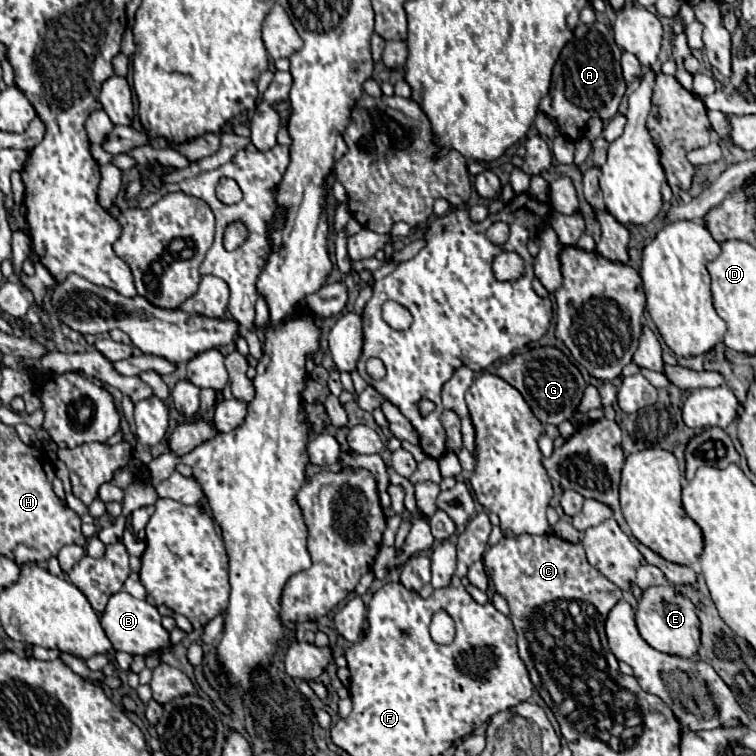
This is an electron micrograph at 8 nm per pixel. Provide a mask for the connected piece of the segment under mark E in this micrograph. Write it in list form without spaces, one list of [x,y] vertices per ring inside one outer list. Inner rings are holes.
[[[650,586],[642,592],[636,606],[636,626],[640,636],[656,650],[692,658],[700,646],[700,620],[696,606],[674,586]]]

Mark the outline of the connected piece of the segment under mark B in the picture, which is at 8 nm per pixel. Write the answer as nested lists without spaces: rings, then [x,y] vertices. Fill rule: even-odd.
[[[118,592],[108,600],[108,606],[104,614],[100,616],[102,628],[108,634],[114,650],[128,652],[132,656],[150,656],[156,650],[166,650],[170,644],[170,632],[162,626],[162,616],[158,614],[158,608],[148,604],[146,600],[138,600],[130,596],[128,592]]]

